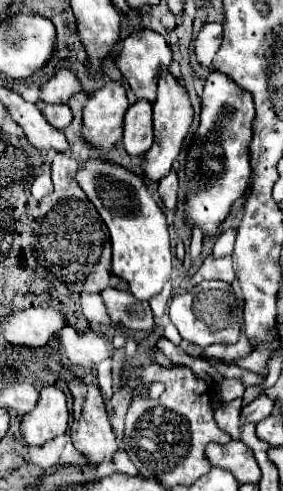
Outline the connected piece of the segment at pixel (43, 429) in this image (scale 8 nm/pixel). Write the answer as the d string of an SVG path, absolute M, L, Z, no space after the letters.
M43 387L35 409L21 419L23 445L35 447L63 435L67 431L67 399L57 387Z

